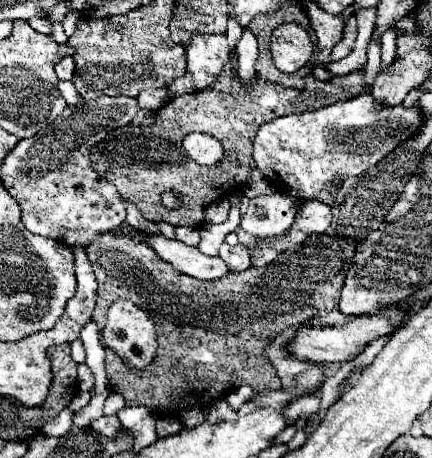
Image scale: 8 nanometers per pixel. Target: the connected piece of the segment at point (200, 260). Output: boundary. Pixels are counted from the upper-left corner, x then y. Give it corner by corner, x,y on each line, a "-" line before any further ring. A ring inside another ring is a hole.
125,223
119,229
141,235
141,239
145,239
145,243
151,245
159,253
159,257
163,257
167,263
171,263
175,269
183,271
189,277
213,281
213,279
221,279
229,273
229,269
221,257
207,257
197,247
189,247
177,239
171,241
163,235
143,235
139,231
133,231

